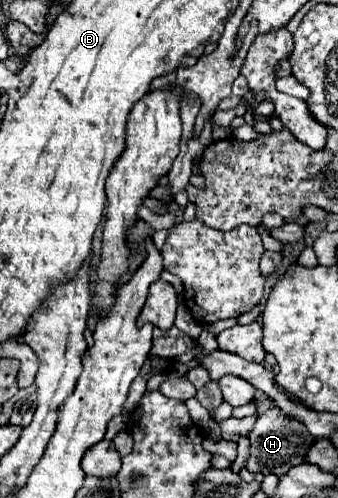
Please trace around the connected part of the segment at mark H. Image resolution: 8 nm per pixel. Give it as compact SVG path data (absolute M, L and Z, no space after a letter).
M271 407L263 415L259 415L253 431L249 433L249 439L251 439L251 457L247 461L247 469L251 473L257 471L261 471L263 475L275 473L279 477L287 473L291 467L303 463L311 445L315 443L315 437L307 431L307 427L301 421L285 415L279 407Z

